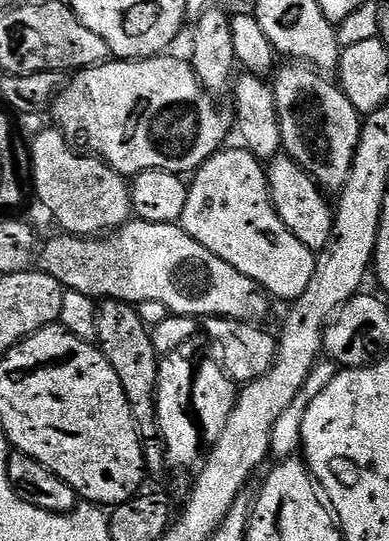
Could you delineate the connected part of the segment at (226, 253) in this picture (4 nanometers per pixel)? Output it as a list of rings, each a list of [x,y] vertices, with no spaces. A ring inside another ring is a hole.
[[[224,148],[195,170],[187,187],[181,224],[201,247],[209,247],[217,259],[225,259],[284,303],[296,301],[313,279],[316,254],[281,223],[281,215],[271,202],[264,162],[247,149]]]

